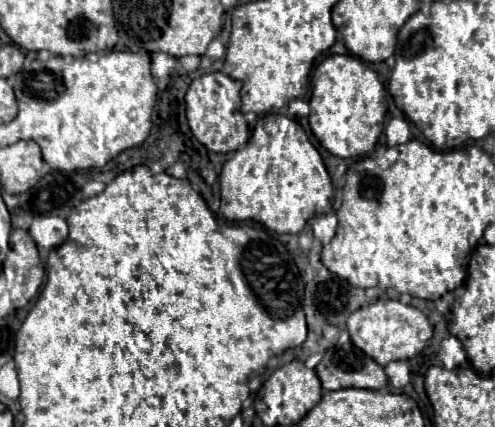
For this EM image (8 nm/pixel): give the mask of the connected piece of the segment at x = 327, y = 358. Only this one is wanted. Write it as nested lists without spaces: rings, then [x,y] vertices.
[[[341,347],[329,349],[315,367],[315,371],[325,391],[337,391],[347,387],[361,389],[387,387],[387,375],[383,367],[377,365],[357,347],[353,351],[343,351]]]

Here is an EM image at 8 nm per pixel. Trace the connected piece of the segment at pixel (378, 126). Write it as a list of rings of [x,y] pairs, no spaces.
[[[329,55],[313,71],[311,85],[313,93],[309,101],[309,127],[317,141],[329,153],[341,159],[371,153],[383,131],[383,119],[387,111],[387,91],[377,73],[355,55]]]

